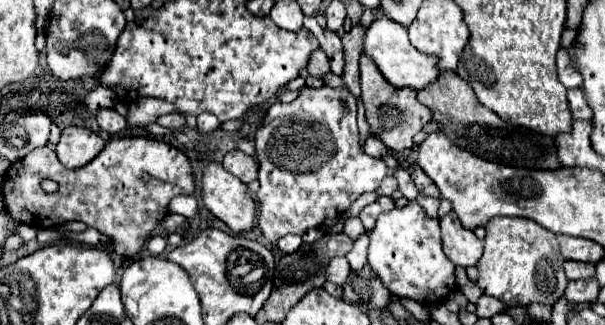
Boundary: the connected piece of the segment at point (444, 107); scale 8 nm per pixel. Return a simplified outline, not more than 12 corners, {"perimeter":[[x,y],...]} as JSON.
{"perimeter":[[456,71],[418,91],[440,131],[510,167],[558,169],[556,139],[498,119]]}

